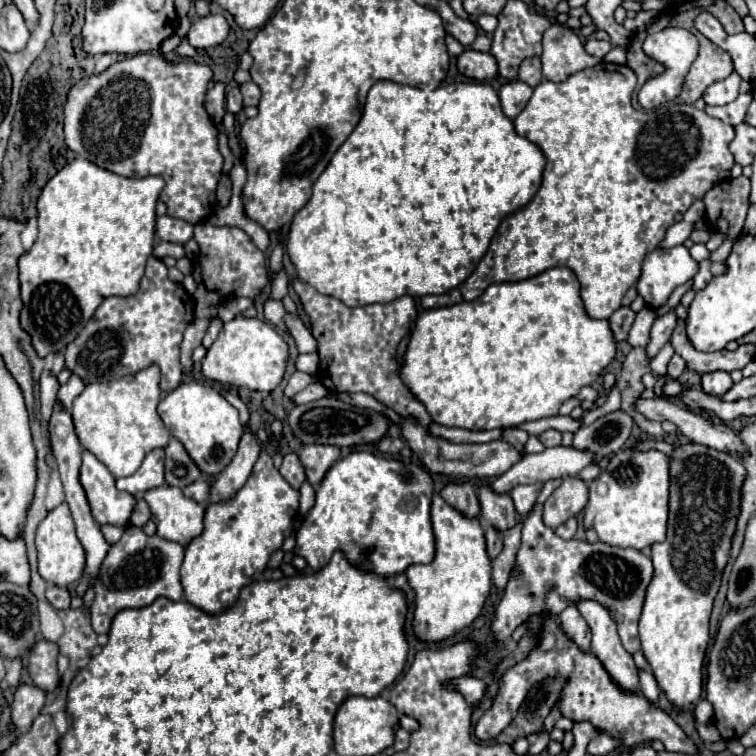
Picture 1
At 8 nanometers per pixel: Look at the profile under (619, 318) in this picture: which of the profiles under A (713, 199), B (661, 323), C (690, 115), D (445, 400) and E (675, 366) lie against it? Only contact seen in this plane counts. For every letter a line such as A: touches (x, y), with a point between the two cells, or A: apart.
A: apart
B: apart
C: touches (613, 312)
D: touches (611, 331)
E: apart

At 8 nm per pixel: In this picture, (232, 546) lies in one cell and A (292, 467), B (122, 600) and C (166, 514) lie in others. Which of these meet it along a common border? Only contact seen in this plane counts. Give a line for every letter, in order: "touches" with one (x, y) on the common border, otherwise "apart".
A: touches (286, 480)
B: touches (180, 573)
C: touches (203, 527)

